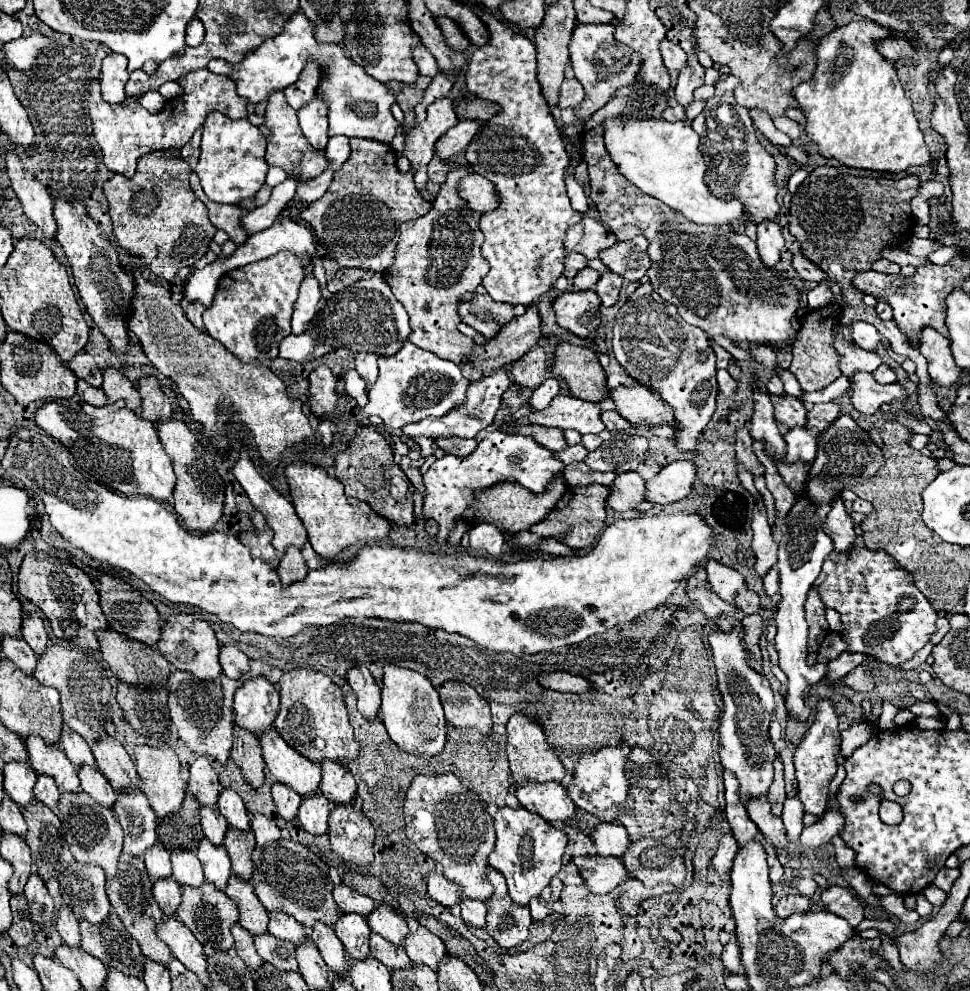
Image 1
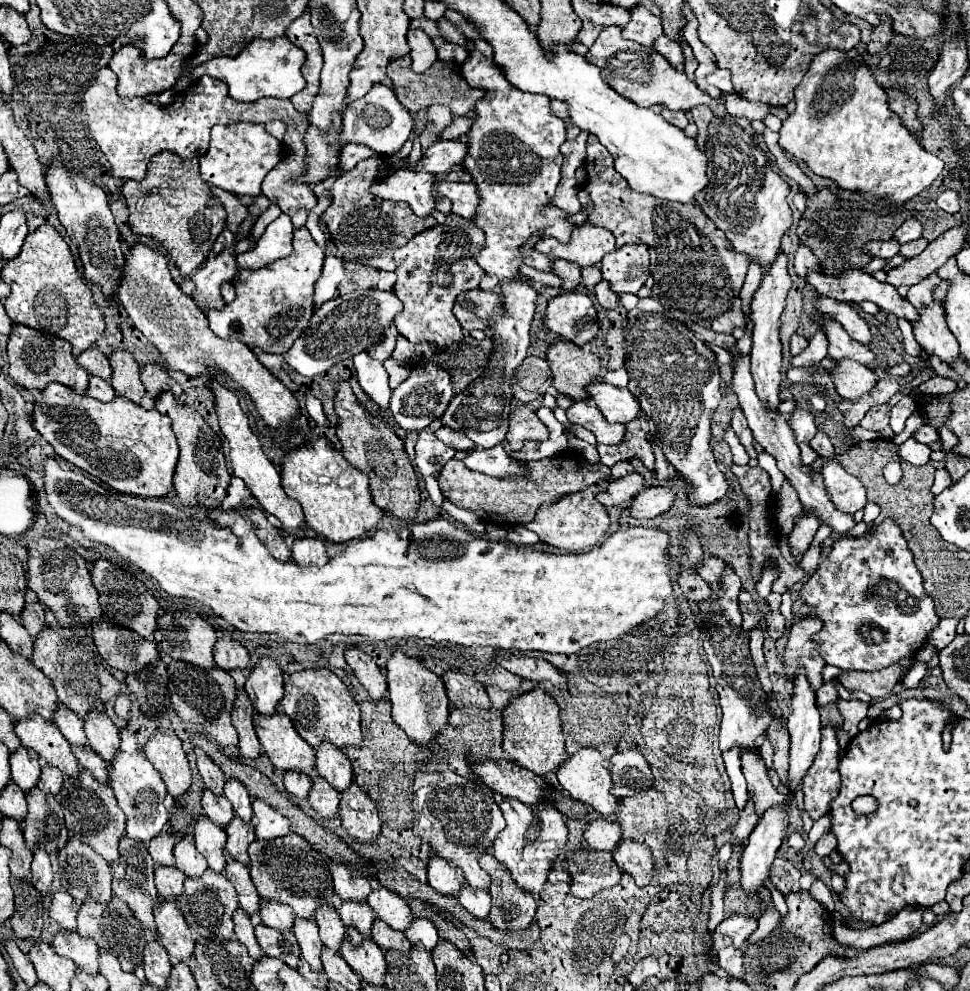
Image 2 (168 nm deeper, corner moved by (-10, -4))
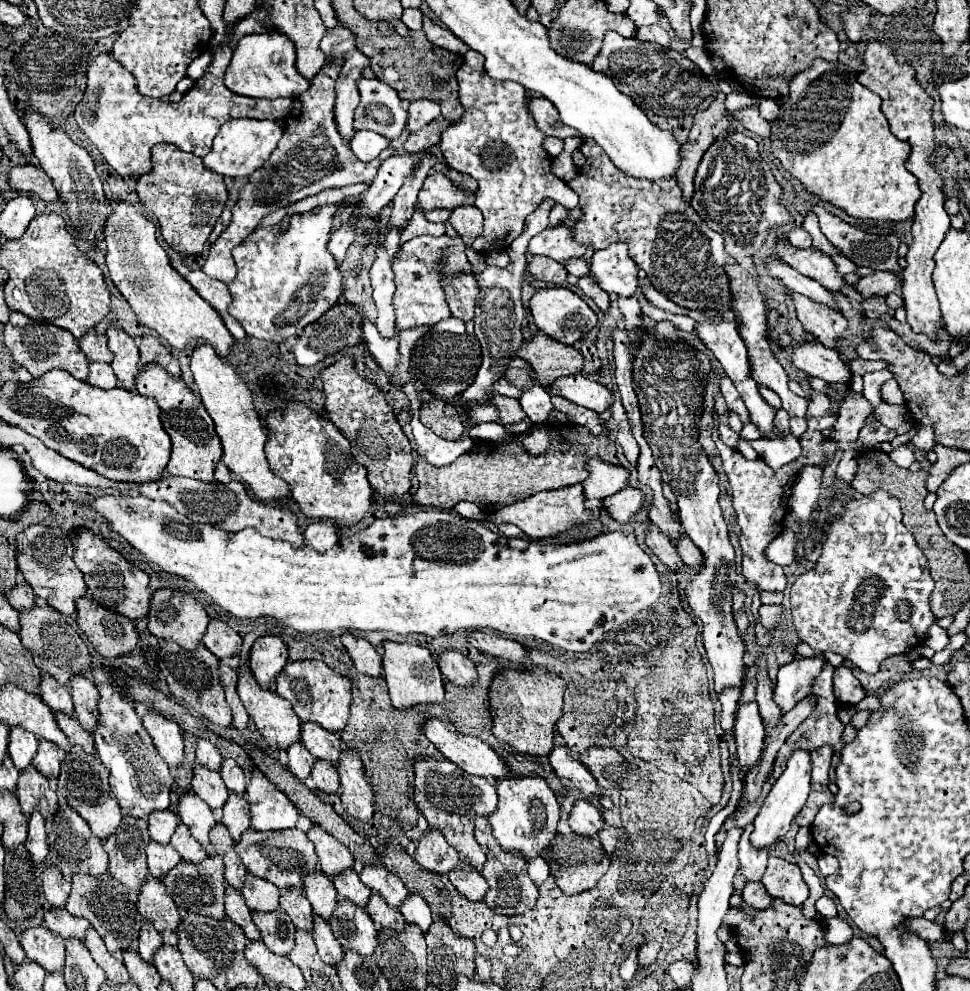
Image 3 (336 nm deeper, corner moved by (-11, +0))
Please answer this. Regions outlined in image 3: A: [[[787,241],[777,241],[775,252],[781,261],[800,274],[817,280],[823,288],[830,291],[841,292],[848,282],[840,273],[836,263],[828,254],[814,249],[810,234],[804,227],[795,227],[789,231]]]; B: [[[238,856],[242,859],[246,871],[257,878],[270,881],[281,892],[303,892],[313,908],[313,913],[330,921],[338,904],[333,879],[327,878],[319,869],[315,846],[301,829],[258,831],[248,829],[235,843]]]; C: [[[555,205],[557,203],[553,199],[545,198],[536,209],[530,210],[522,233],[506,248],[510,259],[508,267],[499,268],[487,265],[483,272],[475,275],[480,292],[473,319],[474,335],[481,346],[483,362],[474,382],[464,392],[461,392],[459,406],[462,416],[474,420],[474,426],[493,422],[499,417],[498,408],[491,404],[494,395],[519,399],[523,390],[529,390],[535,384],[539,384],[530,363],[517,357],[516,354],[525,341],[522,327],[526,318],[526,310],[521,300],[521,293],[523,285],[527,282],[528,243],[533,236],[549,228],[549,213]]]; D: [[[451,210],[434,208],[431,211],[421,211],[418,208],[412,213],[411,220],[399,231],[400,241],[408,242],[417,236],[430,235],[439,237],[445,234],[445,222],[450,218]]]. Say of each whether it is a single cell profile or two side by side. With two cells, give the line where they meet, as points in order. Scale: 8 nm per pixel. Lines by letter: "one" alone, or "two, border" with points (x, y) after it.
A: two, border (786, 241), (797, 248), (812, 247)
B: two, border (317, 867), (303, 879), (303, 891)
C: two, border (516, 357), (507, 366), (504, 374), (492, 386), (495, 394)
D: two, border (423, 211), (423, 215), (429, 221), (441, 222), (443, 224)

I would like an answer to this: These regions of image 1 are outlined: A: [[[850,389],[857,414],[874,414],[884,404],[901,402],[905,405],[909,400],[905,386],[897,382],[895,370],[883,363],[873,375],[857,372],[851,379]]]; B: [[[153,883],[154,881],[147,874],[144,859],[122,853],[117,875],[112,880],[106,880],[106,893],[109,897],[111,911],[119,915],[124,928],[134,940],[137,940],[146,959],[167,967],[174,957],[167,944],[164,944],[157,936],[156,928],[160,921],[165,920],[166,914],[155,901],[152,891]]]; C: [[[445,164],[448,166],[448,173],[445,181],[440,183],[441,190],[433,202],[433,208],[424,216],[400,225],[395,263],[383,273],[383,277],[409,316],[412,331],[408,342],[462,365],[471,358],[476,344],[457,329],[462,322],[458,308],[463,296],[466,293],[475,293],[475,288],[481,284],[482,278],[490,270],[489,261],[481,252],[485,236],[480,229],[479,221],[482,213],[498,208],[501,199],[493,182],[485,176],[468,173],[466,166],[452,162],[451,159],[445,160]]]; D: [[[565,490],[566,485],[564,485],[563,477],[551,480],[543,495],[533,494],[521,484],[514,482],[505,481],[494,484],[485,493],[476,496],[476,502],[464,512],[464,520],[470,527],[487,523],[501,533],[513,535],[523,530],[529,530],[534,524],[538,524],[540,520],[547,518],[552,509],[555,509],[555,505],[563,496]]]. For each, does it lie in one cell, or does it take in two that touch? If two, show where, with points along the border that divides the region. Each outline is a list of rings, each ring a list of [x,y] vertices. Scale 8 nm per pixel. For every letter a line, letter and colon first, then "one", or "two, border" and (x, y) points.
A: two, border (873, 375), (880, 383), (896, 382)
B: one
C: two, border (468, 174), (458, 183), (459, 194), (471, 208), (481, 213)
D: one

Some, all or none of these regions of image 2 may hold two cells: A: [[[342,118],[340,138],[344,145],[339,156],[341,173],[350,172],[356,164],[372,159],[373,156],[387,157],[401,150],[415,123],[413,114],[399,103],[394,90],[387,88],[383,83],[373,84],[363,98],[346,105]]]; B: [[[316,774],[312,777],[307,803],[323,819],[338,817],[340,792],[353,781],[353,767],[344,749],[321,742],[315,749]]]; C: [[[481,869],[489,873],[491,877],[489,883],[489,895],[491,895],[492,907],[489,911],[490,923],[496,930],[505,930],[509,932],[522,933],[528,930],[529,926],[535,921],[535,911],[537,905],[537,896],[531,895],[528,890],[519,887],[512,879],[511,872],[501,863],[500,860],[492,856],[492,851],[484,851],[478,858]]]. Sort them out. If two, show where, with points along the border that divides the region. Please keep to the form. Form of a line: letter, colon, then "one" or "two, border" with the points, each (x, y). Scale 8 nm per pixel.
A: two, border (344, 143), (364, 143), (378, 154)
B: two, border (316, 773), (321, 775), (339, 793)
C: one

